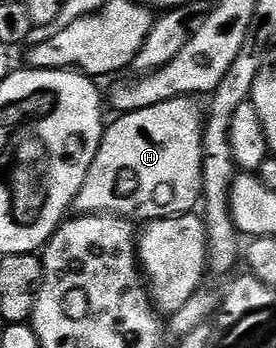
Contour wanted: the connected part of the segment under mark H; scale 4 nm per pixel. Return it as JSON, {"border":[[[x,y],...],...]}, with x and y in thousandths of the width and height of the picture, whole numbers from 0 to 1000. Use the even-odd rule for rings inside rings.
{"border":[[[645,276],[612,293],[569,293],[569,305],[525,305],[525,316],[482,316],[449,322],[428,339],[384,359],[373,405],[359,414],[351,443],[337,454],[337,477],[322,477],[322,500],[308,500],[308,523],[279,557],[264,598],[290,621],[326,621],[333,615],[399,615],[442,621],[453,632],[478,638],[543,638],[554,632],[594,632],[616,621],[670,621],[710,606],[736,560],[736,362],[743,353],[739,313],[721,313],[725,290],[707,282]]]}

